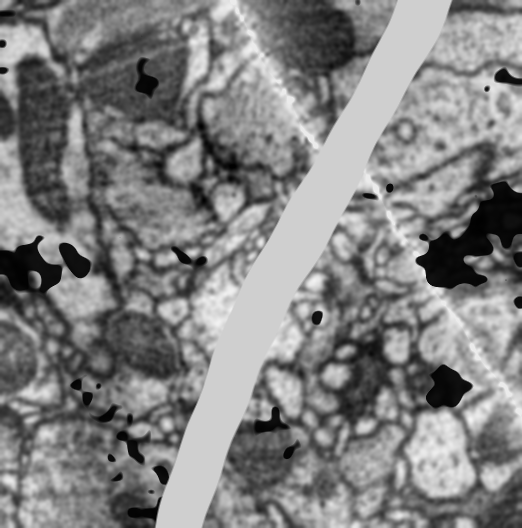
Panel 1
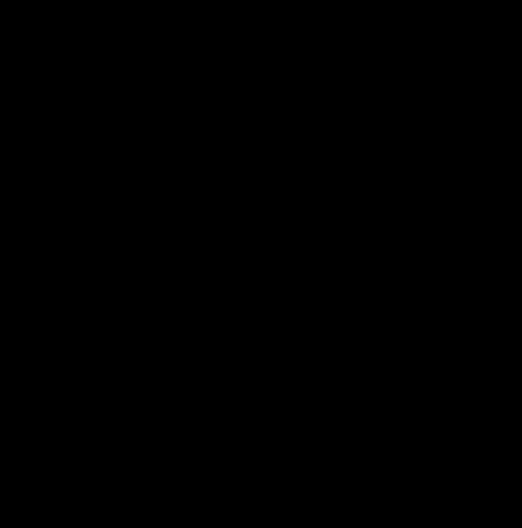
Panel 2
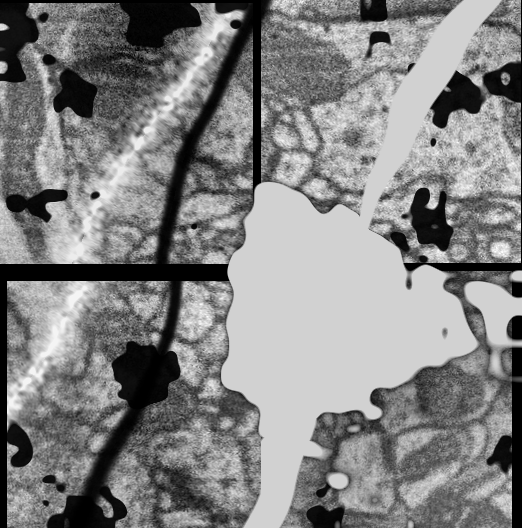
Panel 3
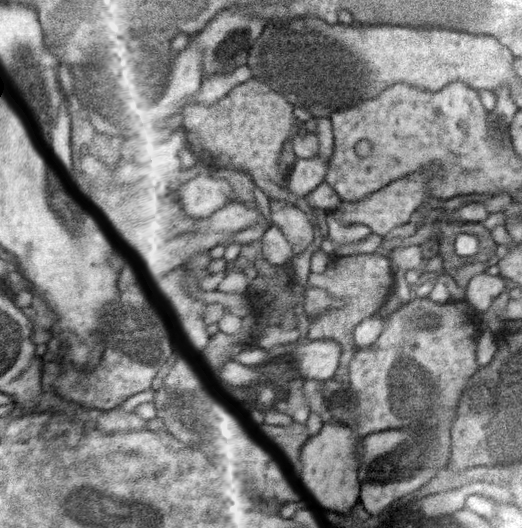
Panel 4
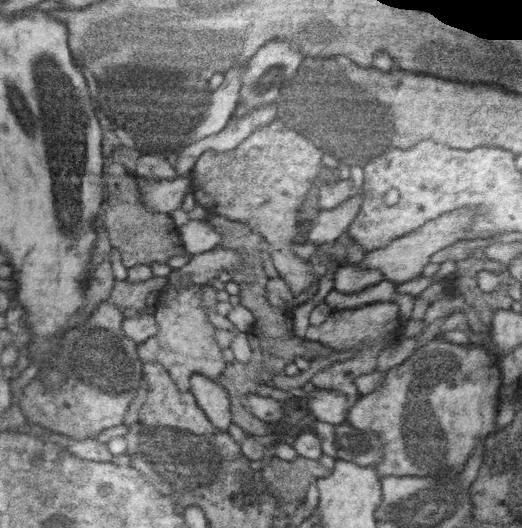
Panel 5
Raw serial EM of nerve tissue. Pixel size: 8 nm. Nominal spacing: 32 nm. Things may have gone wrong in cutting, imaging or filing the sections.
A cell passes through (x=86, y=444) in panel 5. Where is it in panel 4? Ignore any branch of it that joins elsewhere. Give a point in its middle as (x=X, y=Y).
(x=112, y=422)

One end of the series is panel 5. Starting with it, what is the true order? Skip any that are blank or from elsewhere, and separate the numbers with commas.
5, 1, 4, 3

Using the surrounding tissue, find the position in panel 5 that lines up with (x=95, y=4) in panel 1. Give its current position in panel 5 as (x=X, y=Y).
(x=125, y=27)

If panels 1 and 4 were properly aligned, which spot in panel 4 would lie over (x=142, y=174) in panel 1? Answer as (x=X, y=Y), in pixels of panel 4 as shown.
(x=120, y=192)

